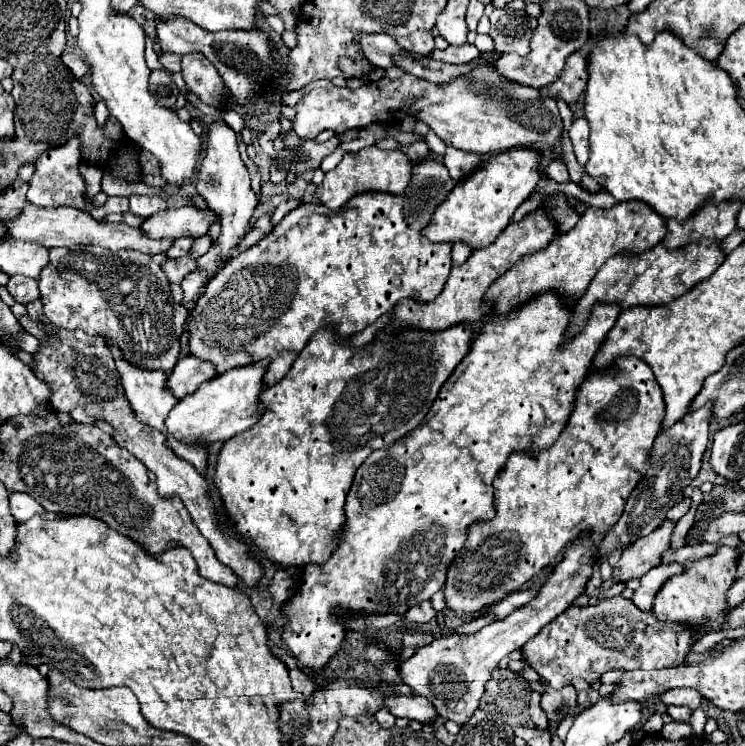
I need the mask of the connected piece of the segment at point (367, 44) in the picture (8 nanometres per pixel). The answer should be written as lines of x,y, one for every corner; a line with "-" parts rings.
366,34
364,38
360,38
360,44
364,48
366,58
380,68
394,68
394,56
396,54
408,54
404,52
390,36
386,34

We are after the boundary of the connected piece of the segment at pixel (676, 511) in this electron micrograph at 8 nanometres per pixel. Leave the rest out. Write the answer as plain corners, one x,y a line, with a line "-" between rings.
682,498
682,502
678,502
674,508
668,510
666,518
682,518
690,510
690,506
692,506
692,498

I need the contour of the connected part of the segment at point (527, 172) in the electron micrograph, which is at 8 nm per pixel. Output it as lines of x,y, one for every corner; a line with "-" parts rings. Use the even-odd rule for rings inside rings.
530,148
506,150
500,154
492,154
488,162
484,162
478,170
466,176
466,180
458,182
448,198
434,210
430,224
422,230
422,236
434,244
456,244
462,242
472,250
490,246
498,234
510,224
516,208
536,190
540,180
538,172
540,156

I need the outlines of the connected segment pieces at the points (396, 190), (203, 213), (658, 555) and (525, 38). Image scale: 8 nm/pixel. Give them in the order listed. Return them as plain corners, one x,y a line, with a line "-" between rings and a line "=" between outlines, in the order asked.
378,146
362,148
358,152
344,154
342,162
326,174
316,194
320,196
320,202
334,212
340,210
350,198
366,192
388,192
388,194
400,196
406,192
412,180
412,168
414,168
414,162
402,150
380,150
=
194,206
186,208
168,208
158,214
148,216
140,232
146,234
148,238
166,238
166,240
176,240
182,236
204,236
210,228
210,222
218,218
216,212
212,210
198,210
=
664,520
660,528
652,534
636,540
628,546
618,564
614,566
614,578
620,582
628,582
632,578
642,578
650,568
662,562
662,554
670,550
670,538
676,528
676,520
=
512,4
494,10
490,16
490,36
494,38
496,52
510,54
516,52
520,56
530,52
530,40
538,26
538,20
528,16
526,10
512,10

